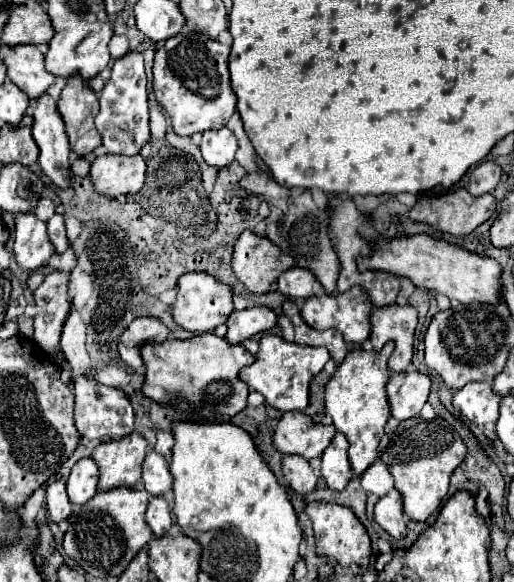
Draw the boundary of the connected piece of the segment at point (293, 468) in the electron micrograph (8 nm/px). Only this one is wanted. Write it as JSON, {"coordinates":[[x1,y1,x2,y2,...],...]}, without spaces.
{"coordinates":[[286,455,282,459,282,473,286,477,286,483,298,495,310,495,316,489,318,477,314,475,314,471,308,465,308,461,298,457,298,455]]}

